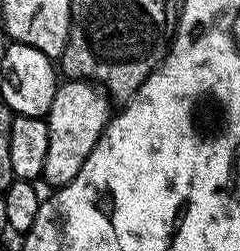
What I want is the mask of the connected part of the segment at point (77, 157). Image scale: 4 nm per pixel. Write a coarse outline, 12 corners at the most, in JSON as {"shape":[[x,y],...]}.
{"shape":[[65,79],[47,114],[41,177],[62,189],[111,120],[91,81]]}

